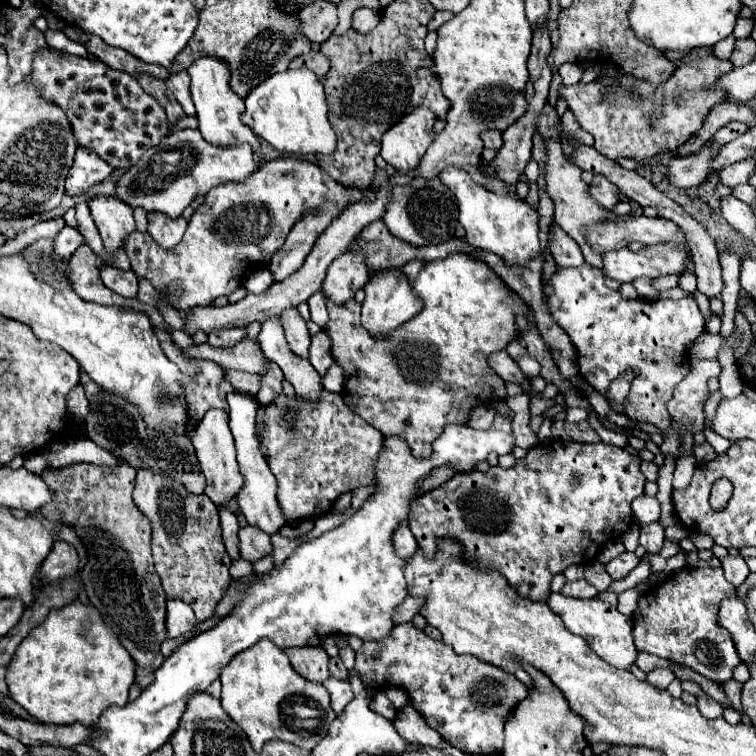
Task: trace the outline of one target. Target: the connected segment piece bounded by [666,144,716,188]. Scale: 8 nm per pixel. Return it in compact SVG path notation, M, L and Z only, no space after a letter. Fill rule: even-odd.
M704 144L698 154L690 154L684 158L670 160L668 172L666 172L668 184L676 186L676 188L698 186L706 178L708 166L714 160L714 156L716 156L714 150L708 144Z

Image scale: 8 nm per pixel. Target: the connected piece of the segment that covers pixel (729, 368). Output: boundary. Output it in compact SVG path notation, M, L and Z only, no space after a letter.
M722 344L722 350L718 352L718 362L722 364L722 374L720 374L720 394L722 400L726 398L734 398L738 394L742 394L742 378L738 374L736 368L736 358L734 352L730 348L730 344Z

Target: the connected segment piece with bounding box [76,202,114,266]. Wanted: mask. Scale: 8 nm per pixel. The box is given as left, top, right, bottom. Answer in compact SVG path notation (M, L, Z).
M80 202L80 204L76 206L76 228L82 232L86 244L88 244L94 252L100 254L108 266L114 266L114 258L110 258L110 256L104 254L102 238L98 236L96 224L94 224L94 220L92 220L92 216L90 216L90 208L88 208L86 202Z

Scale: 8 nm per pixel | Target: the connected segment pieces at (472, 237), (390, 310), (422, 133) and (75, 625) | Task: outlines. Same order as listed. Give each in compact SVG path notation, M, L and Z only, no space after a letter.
M454 166L446 168L440 174L440 180L450 190L454 190L454 194L458 198L460 224L466 230L466 242L470 246L494 252L508 264L526 264L528 260L532 260L538 254L538 250L540 250L538 214L526 202L498 196L498 194L486 190L484 186L474 184L472 178L468 176L468 172L464 172L462 168L454 168Z
M382 270L374 274L364 286L364 292L366 300L362 302L362 324L372 334L388 334L422 310L422 300L416 296L412 282L402 270Z
M418 108L412 114L404 116L382 136L380 156L386 164L394 166L396 172L408 174L418 168L426 148L434 140L432 126L436 116L428 108Z
M68 604L50 610L48 618L22 640L8 664L6 682L12 700L40 722L82 722L94 726L108 706L124 706L128 702L134 676L134 660L126 654L110 626L106 626L100 612L92 604Z

